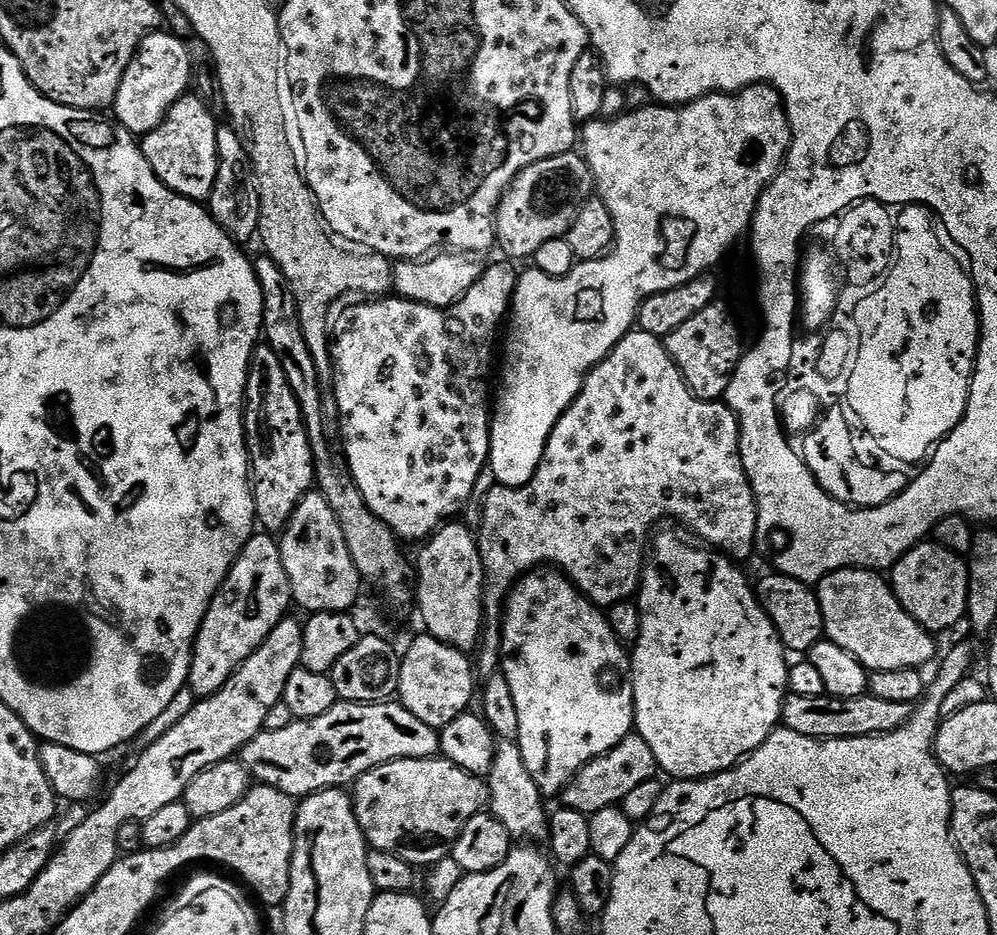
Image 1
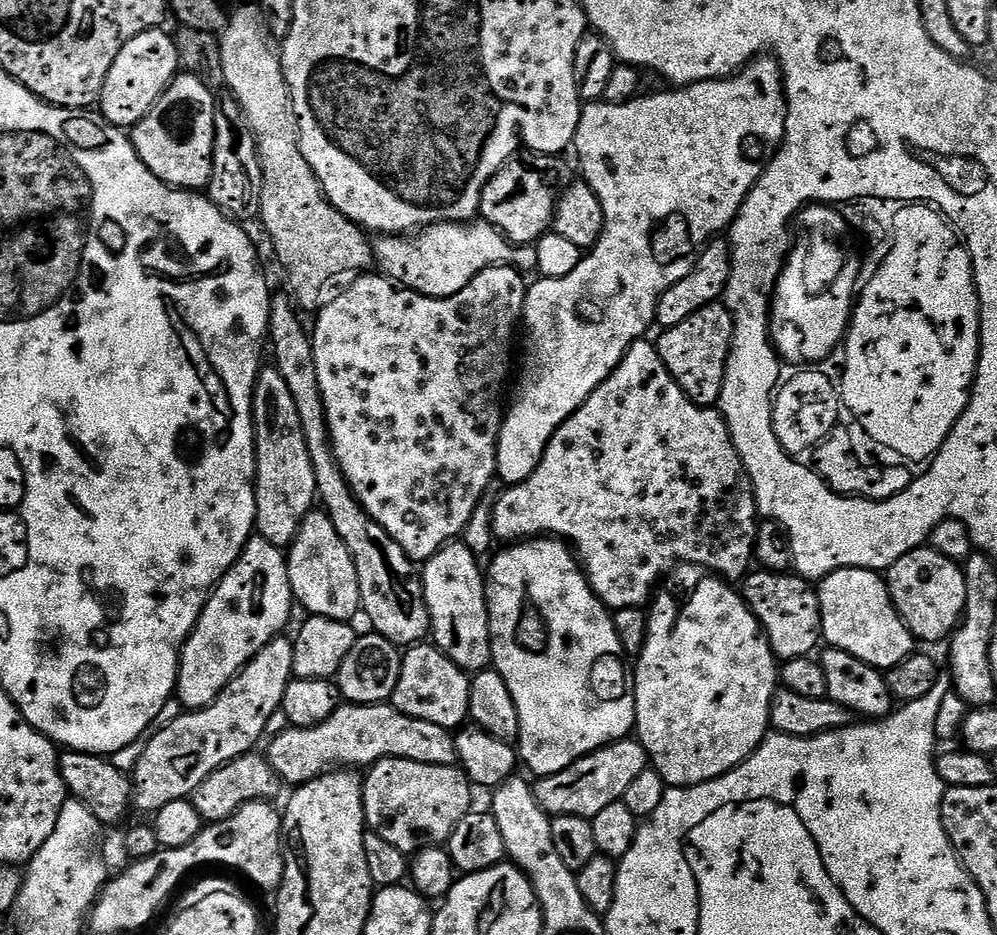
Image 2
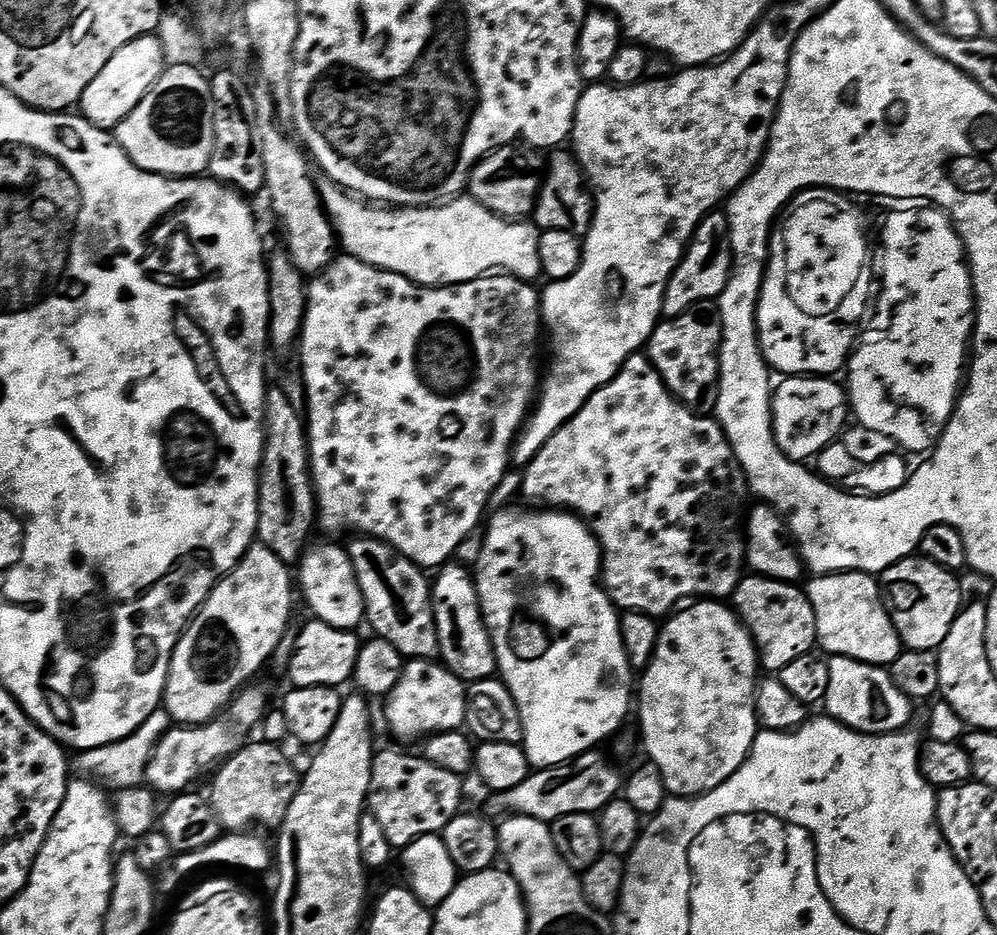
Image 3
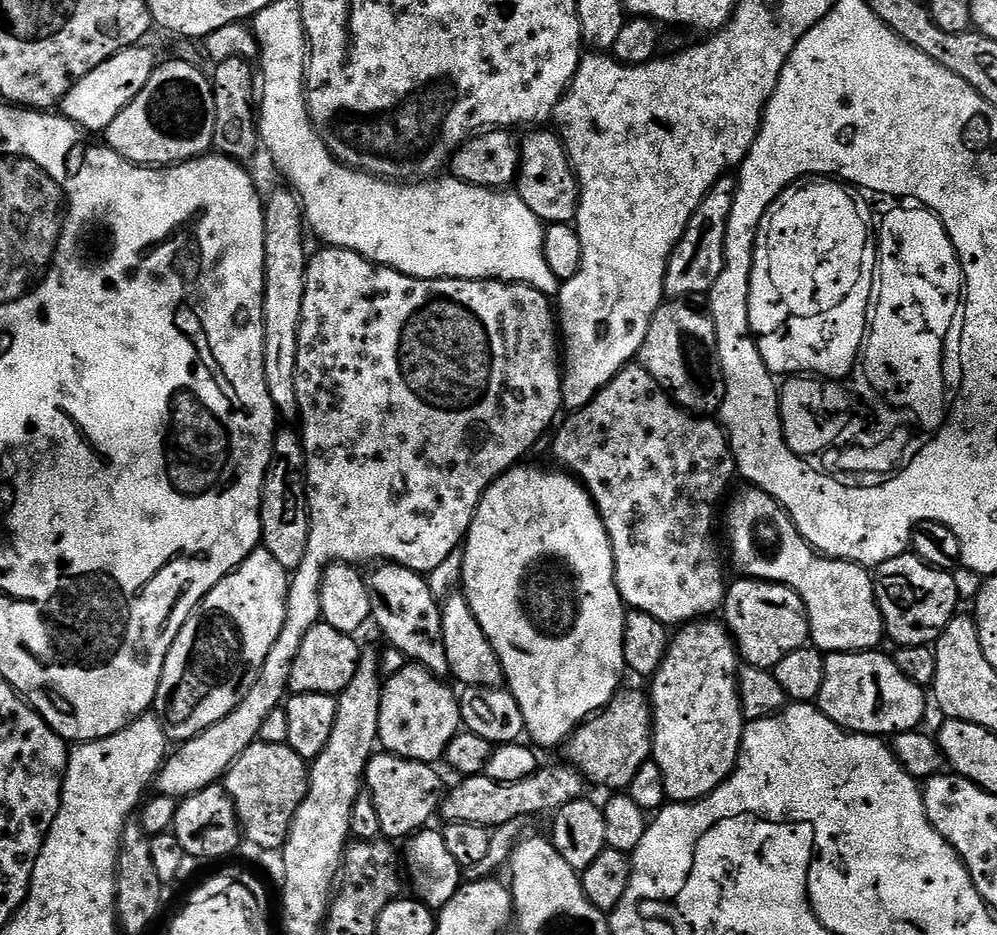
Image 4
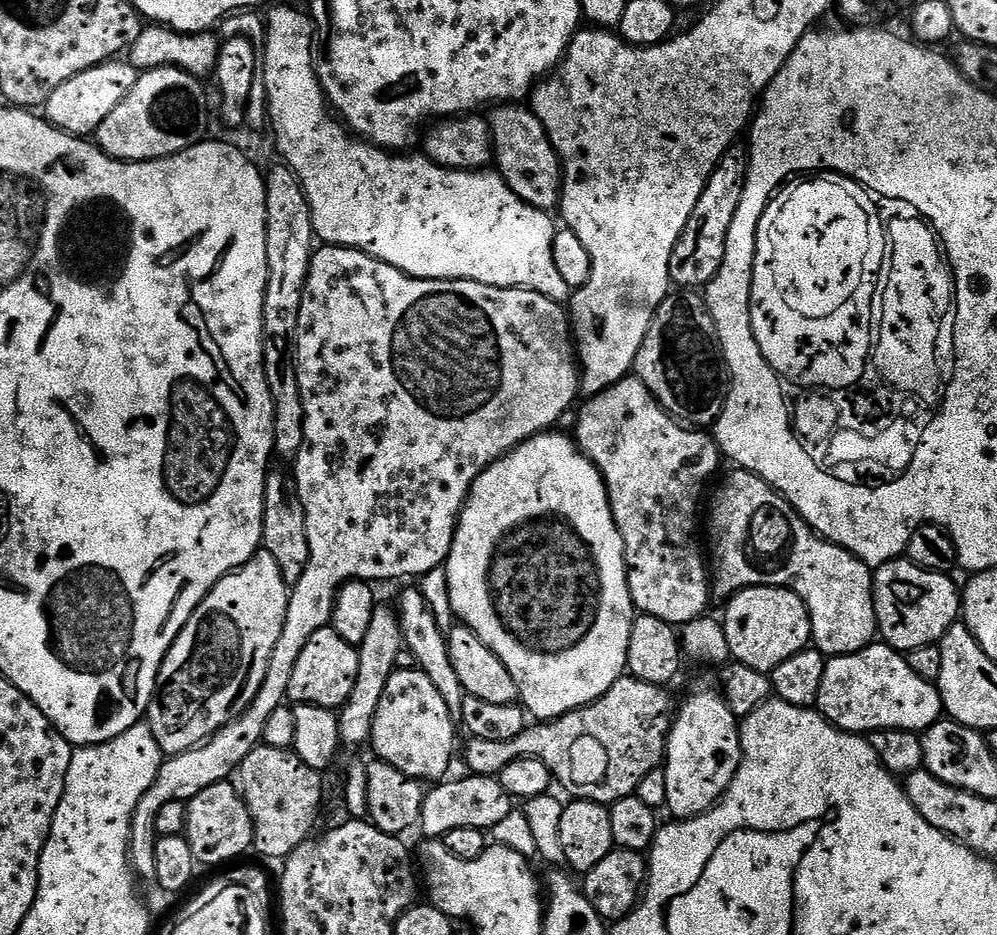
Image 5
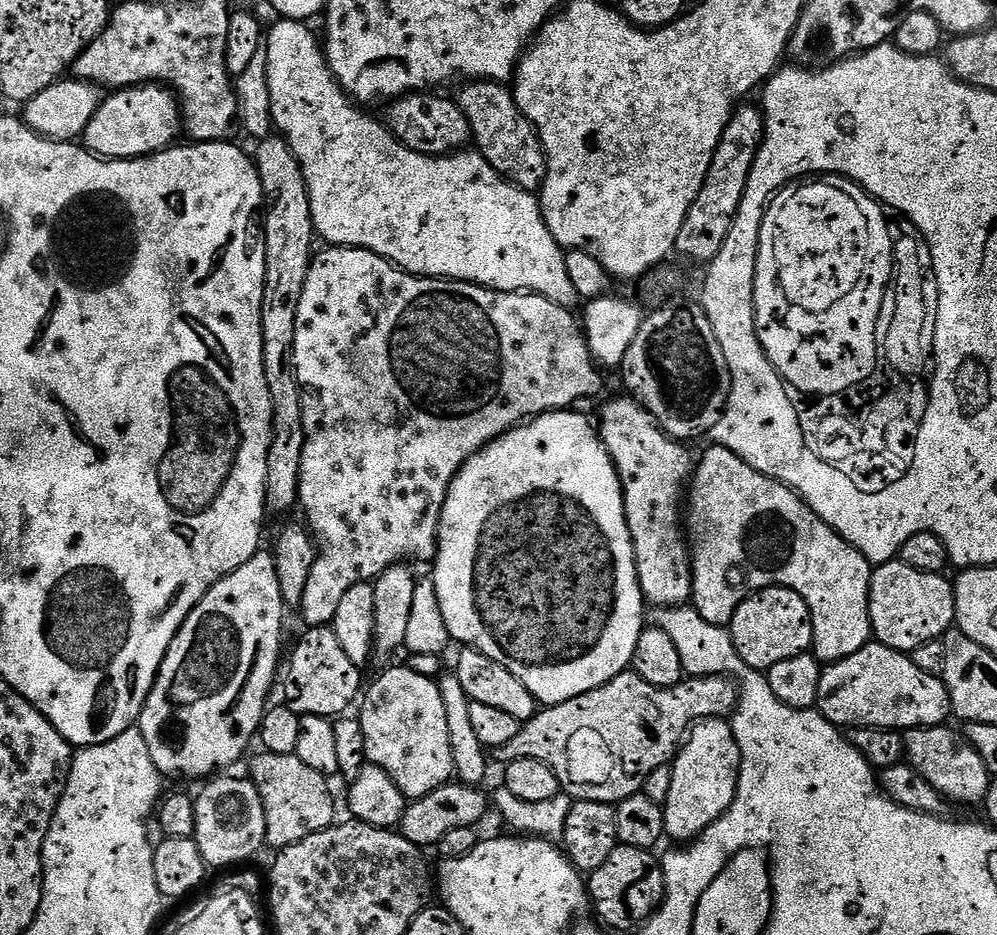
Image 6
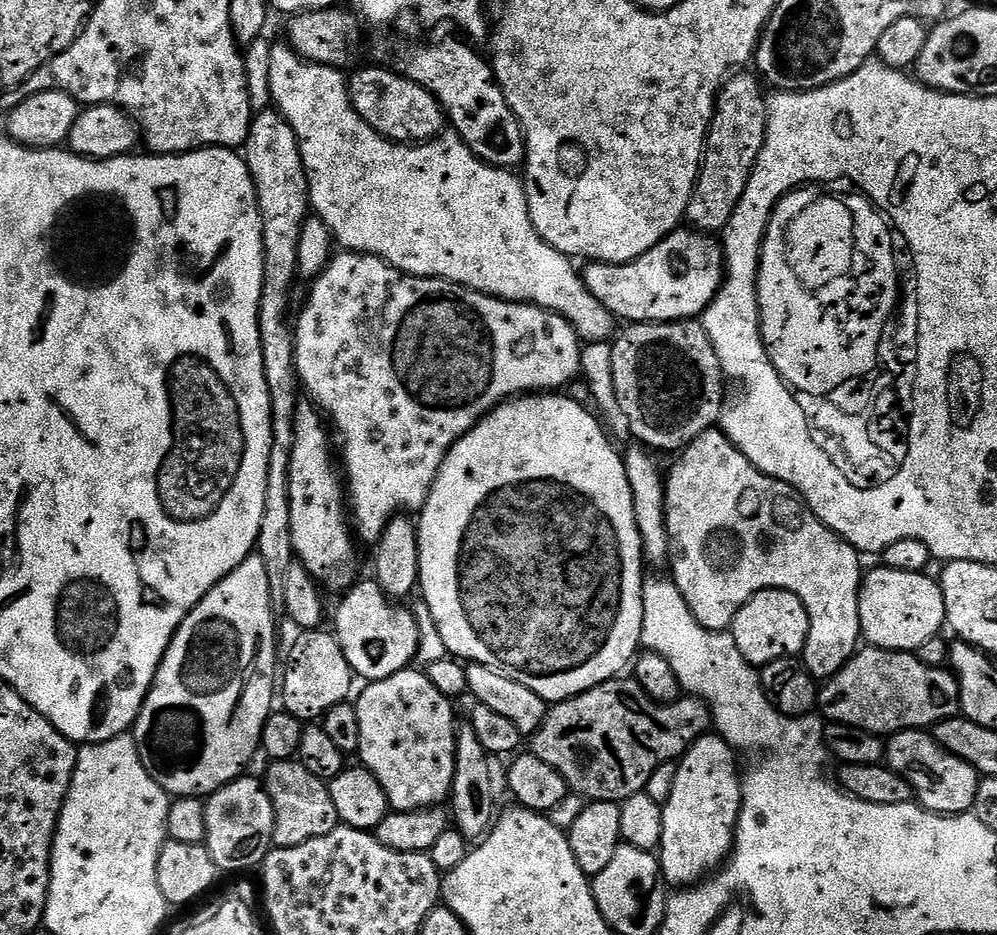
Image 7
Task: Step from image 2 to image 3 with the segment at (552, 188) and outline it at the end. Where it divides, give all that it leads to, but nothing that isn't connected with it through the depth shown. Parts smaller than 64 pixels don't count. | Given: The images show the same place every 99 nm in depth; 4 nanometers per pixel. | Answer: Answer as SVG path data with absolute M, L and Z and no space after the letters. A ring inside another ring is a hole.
M516 146L499 148L496 152L491 152L485 160L479 160L467 186L473 200L509 222L523 221L535 213L536 196L540 192L542 179L541 165L539 168L530 157L523 156L518 149Z

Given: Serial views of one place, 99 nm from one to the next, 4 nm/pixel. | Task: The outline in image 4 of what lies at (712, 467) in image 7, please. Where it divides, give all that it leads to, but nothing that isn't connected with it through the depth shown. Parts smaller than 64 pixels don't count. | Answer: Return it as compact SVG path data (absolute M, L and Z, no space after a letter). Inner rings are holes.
M749 487L748 492L732 504L728 512L728 540L732 543L730 560L741 568L745 577L754 580L768 580L771 584L785 584L802 598L808 607L810 640L825 654L833 652L866 652L881 647L880 639L885 639L886 629L880 607L876 601L874 576L865 565L852 564L849 560L833 560L831 556L821 556L812 545L802 538L800 526L788 517L788 511L770 494L760 488Z

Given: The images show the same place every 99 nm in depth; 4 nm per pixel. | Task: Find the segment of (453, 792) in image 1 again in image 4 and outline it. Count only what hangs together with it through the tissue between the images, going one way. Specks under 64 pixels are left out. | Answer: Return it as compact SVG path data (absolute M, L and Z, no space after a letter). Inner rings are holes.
M376 754L369 760L364 771L366 790L374 798L374 810L378 810L378 818L382 821L382 833L389 841L400 842L411 837L431 821L428 819L432 815L437 815L442 803L442 788L440 792L440 776L436 770L431 764L401 756Z

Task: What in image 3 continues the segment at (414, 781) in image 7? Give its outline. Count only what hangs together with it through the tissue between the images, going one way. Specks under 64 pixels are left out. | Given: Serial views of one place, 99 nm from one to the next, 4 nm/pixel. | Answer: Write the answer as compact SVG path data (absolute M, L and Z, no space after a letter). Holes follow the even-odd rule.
M412 658L403 665L401 677L383 701L384 716L389 730L400 738L427 738L437 732L454 732L465 727L467 697L465 681L459 680L443 663Z

